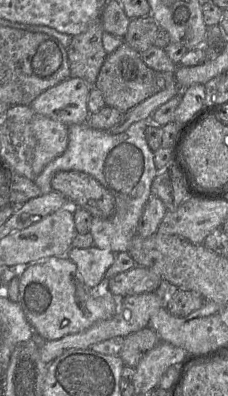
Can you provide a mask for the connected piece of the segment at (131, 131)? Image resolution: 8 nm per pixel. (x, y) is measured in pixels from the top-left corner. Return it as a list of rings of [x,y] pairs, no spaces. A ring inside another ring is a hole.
[[[140,120],[119,134],[94,129],[86,123],[69,125],[66,150],[34,179],[42,195],[53,191],[51,180],[60,171],[79,171],[97,179],[114,196],[115,210],[107,219],[93,217],[90,234],[94,246],[114,254],[129,252],[130,241],[137,234],[140,217],[151,196],[151,185],[157,175],[154,152],[145,136],[148,125],[149,120]]]

